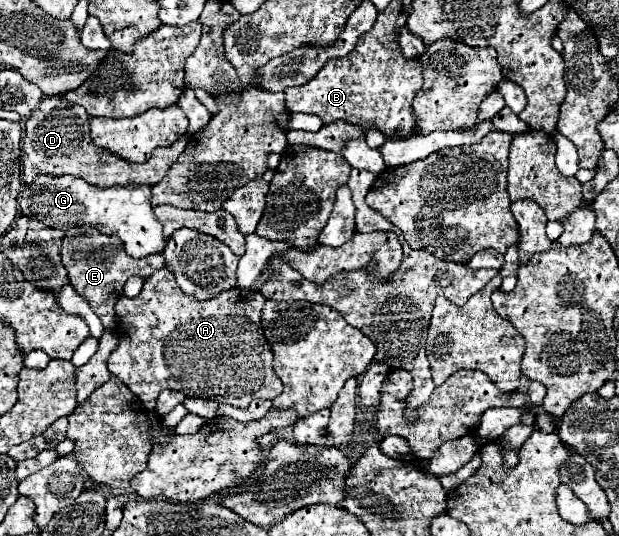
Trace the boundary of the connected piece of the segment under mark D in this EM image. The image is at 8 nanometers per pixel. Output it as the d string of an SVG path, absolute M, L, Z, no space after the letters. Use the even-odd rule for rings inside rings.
M49 96L39 102L33 110L31 118L23 128L23 182L31 184L37 174L71 174L83 178L95 186L137 186L137 184L157 184L169 170L169 166L177 160L177 156L187 146L185 136L179 138L173 146L159 148L151 154L151 158L143 164L127 162L109 150L103 150L93 144L89 130L89 116L83 106L67 102L65 96Z

